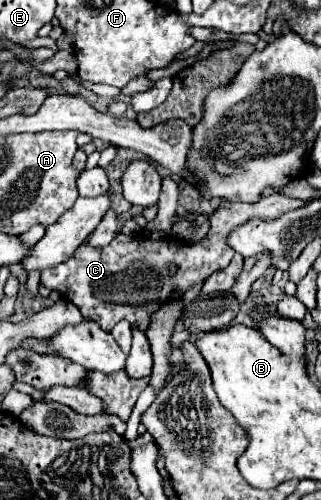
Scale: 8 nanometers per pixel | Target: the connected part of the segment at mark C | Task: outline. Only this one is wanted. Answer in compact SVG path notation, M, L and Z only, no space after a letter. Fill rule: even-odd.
M271 195L257 203L231 203L227 207L219 207L209 217L211 229L201 243L187 243L183 239L173 237L165 237L161 241L137 237L135 243L133 237L123 233L119 233L105 247L89 247L89 243L83 243L69 261L45 269L41 273L41 285L59 291L65 299L75 303L87 319L97 321L105 331L111 331L115 323L121 319L139 325L139 329L147 329L149 315L155 313L161 303L171 299L175 291L181 297L197 295L201 291L203 281L211 273L229 265L231 257L235 255L235 251L227 245L227 237L229 231L233 231L233 227L239 227L241 223L247 223L253 217L273 221L285 211L297 207L303 207L303 201L285 195ZM169 263L177 263L179 267L175 277L169 277Z

